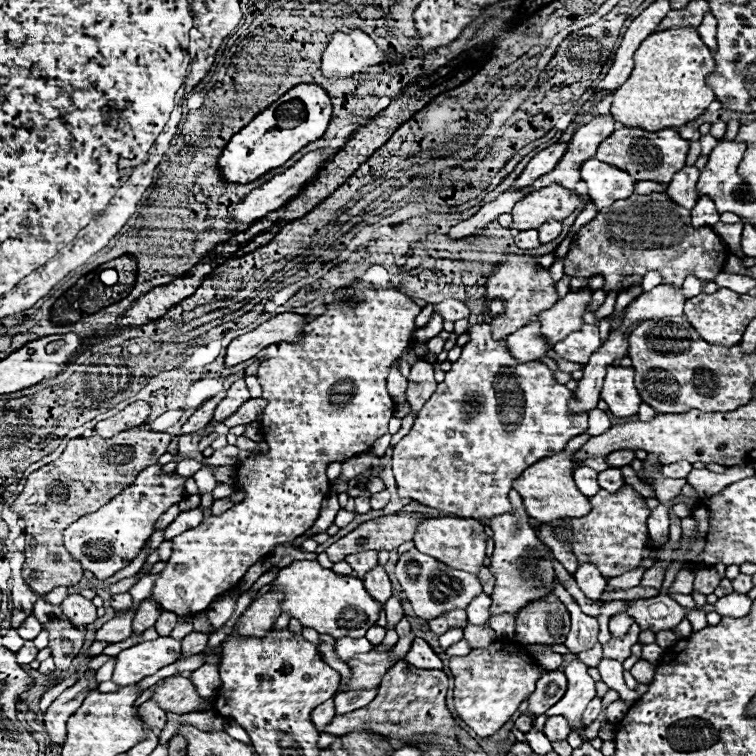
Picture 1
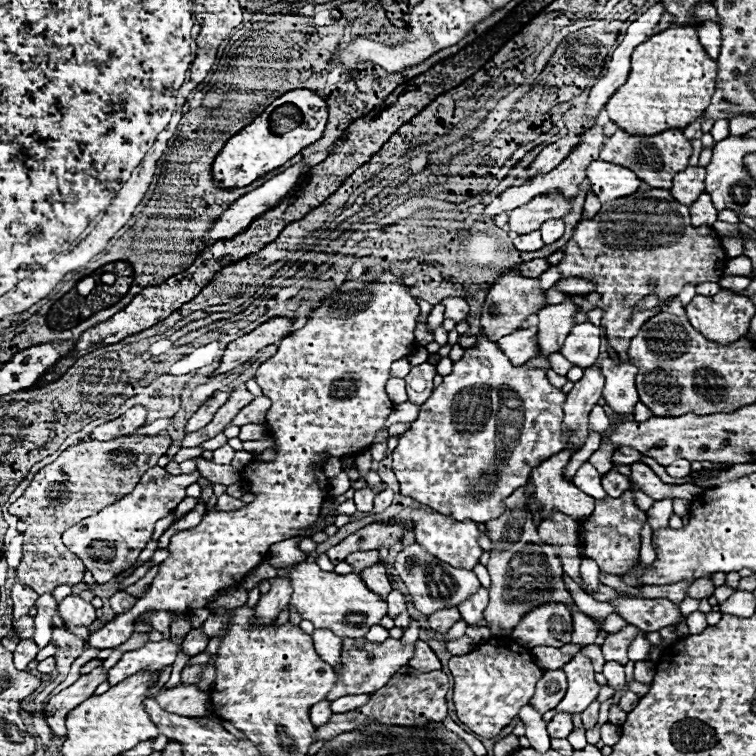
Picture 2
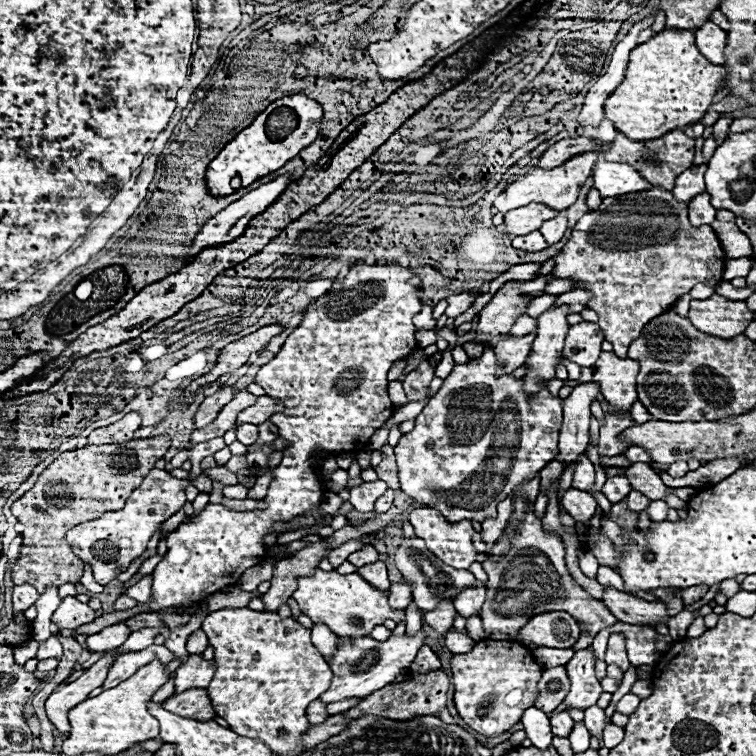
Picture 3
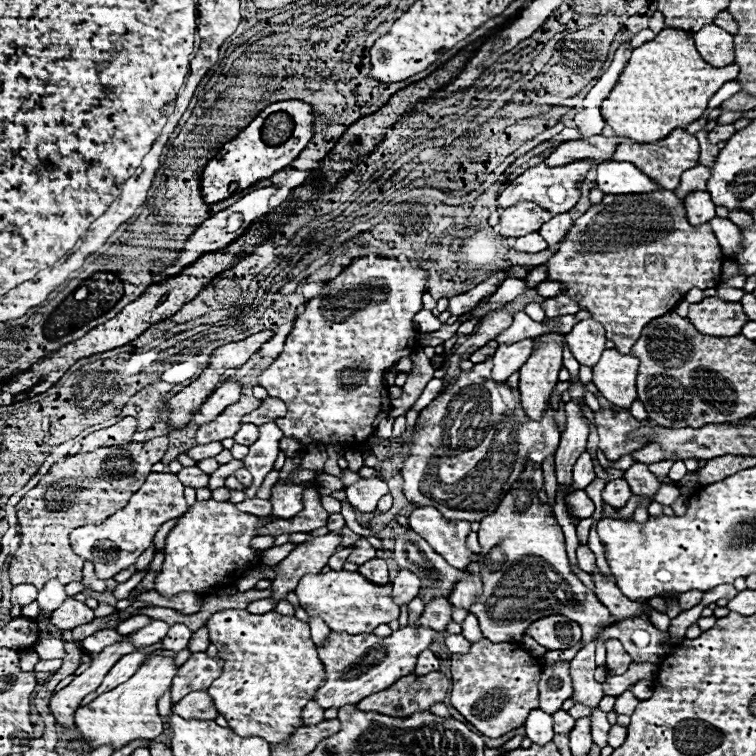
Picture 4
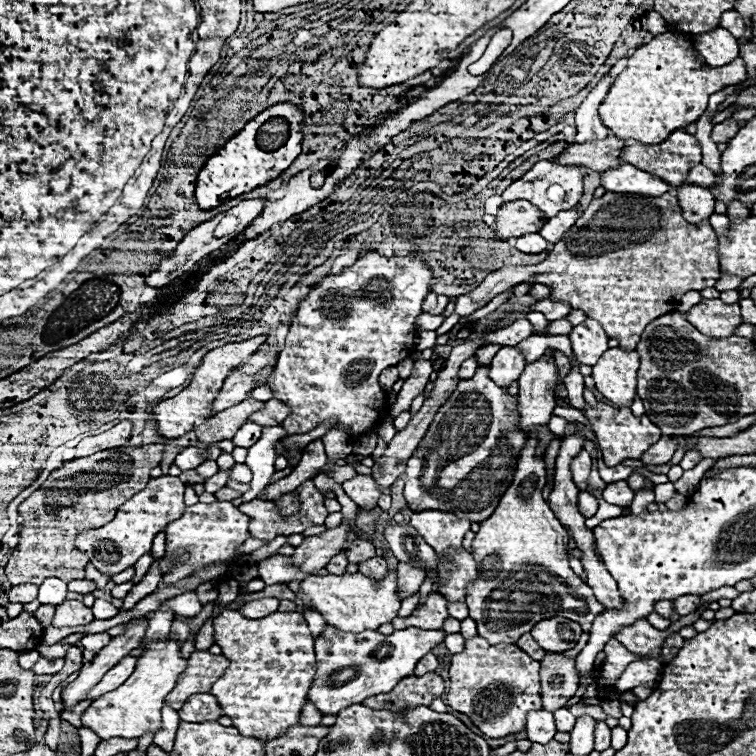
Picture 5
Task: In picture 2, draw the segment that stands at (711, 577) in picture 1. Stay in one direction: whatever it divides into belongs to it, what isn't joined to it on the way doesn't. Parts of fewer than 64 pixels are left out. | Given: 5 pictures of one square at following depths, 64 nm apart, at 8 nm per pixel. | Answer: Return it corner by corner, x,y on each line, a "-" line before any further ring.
706,576
706,578
698,578
698,582
694,582
694,584
690,586
688,596
698,600
698,598
708,598
708,596
712,596
712,592
714,592
714,580
712,580
710,576

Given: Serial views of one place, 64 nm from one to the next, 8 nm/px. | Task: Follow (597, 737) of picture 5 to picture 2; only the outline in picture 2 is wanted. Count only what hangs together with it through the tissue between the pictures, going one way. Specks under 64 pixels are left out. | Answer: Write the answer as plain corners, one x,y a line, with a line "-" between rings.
592,702
584,712
582,712
582,722
584,722
584,728
592,728
598,720
598,708
600,708
600,702

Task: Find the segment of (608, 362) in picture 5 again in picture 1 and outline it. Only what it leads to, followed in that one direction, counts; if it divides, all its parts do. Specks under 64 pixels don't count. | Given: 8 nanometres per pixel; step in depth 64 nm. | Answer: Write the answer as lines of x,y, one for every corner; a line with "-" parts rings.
608,366
602,386
602,400
616,418
638,414
642,398
634,386
634,368

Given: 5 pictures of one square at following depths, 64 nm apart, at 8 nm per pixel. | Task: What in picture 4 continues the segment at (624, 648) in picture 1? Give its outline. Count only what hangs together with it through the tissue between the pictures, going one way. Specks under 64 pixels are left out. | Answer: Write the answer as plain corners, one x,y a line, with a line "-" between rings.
612,638
606,641
606,668
612,670
612,674
624,674
628,666
632,664
632,658
624,650
622,642

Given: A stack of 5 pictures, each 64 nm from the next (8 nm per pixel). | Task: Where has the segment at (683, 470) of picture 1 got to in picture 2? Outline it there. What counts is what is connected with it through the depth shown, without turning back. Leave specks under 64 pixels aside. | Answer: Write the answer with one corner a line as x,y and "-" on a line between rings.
678,460
678,462
672,462
670,466
666,466
666,472
668,472
672,478
684,478
684,476
688,476
688,474
692,472
692,468
690,468
690,462

